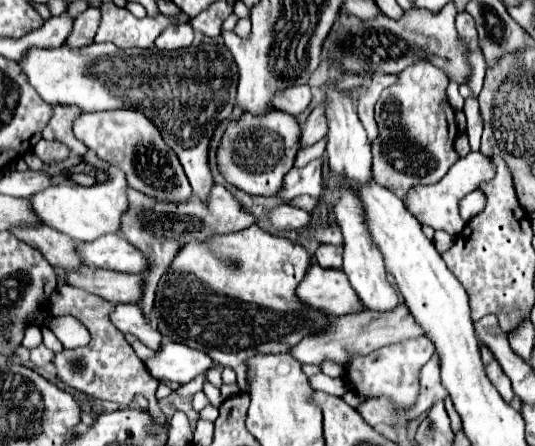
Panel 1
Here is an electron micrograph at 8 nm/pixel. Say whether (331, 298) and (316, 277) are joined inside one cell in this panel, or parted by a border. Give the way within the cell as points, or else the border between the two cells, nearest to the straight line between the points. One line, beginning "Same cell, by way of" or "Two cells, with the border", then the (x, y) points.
Same cell, by way of (325, 288)

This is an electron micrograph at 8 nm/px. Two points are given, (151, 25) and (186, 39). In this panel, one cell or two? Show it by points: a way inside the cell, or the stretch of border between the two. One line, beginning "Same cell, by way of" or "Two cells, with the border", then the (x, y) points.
Two cells, with the border (155, 47), (156, 38), (158, 38), (158, 36), (162, 33), (163, 27), (168, 27), (170, 24), (173, 23), (189, 22)

